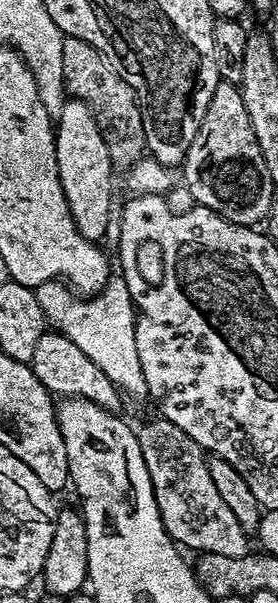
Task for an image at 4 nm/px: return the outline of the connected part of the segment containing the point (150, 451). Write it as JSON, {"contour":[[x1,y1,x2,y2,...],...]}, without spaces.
{"contour":[[155,417,144,423,136,431,136,440,142,449,142,461,146,461,146,469,150,473,150,481,154,489,154,497,158,501,158,513,162,517,162,525,166,525,166,533,181,548,196,551,195,553,218,553,222,557,242,557,249,554,249,532,238,525,238,517,222,501,214,481,210,477,206,453,178,425,163,417]]}

